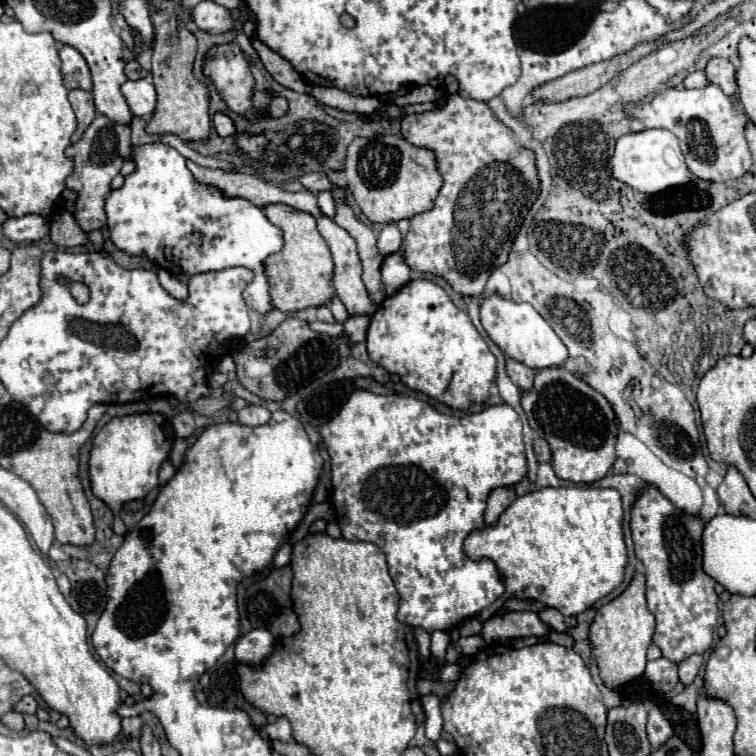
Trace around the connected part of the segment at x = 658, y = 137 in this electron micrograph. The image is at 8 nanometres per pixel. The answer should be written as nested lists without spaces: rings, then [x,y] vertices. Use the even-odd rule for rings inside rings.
[[[646,129],[640,133],[630,133],[630,135],[620,137],[616,141],[614,155],[610,157],[610,173],[624,185],[644,195],[652,195],[668,187],[684,185],[690,181],[690,173],[684,165],[678,139],[666,129]]]

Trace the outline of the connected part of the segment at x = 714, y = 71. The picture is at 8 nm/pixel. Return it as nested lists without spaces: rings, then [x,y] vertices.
[[[712,57],[708,63],[706,63],[706,69],[704,69],[706,77],[710,83],[716,83],[726,95],[730,97],[738,97],[738,91],[736,91],[736,77],[734,77],[734,65],[728,61],[728,59],[722,59],[722,57]]]

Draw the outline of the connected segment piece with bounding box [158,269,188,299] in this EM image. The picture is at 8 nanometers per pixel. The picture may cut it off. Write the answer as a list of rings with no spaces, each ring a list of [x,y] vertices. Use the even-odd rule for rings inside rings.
[[[158,269],[158,279],[160,279],[160,285],[174,297],[178,299],[186,299],[188,293],[186,293],[186,285],[182,281],[178,281],[172,273],[168,273],[166,269]]]

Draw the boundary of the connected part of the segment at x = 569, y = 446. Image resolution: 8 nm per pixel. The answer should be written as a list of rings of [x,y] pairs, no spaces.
[[[546,367],[538,369],[534,377],[534,387],[530,391],[522,391],[522,409],[528,417],[530,427],[538,437],[546,437],[552,449],[552,469],[556,477],[572,481],[572,483],[594,483],[608,475],[610,467],[616,461],[614,443],[616,443],[616,423],[614,411],[604,395],[594,391],[586,381],[578,379],[574,373],[562,367]]]

